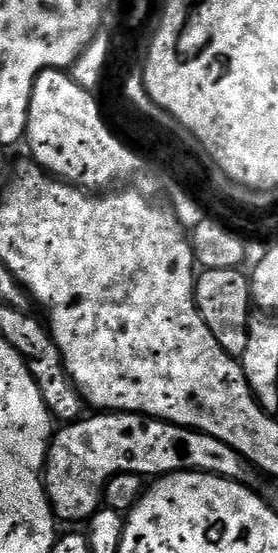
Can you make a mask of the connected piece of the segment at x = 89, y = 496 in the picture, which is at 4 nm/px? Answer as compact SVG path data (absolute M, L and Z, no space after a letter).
M99 411L90 417L84 416L62 426L54 434L47 446L47 464L43 466L43 485L47 489L47 498L56 518L63 521L86 523L104 504L103 489L107 480L118 473L138 473L144 479L162 477L165 473L184 473L193 470L195 473L212 473L218 477L229 477L240 483L251 483L257 477L255 466L248 463L243 456L229 443L213 439L213 435L196 429L187 429L184 425L171 425L157 417L144 417L137 413L113 413Z

